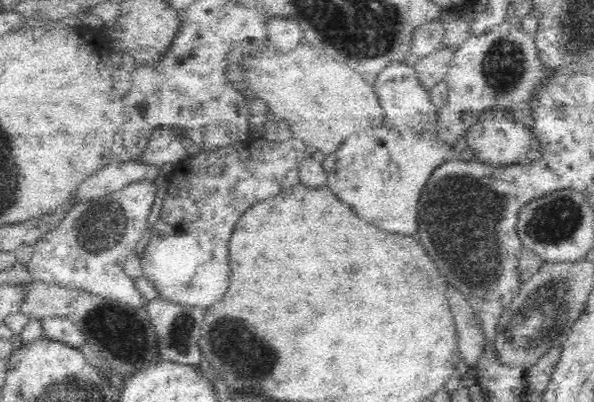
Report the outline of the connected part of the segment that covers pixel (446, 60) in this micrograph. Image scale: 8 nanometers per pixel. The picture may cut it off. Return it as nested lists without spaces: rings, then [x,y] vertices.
[[[443,46],[432,54],[417,59],[414,64],[416,72],[428,91],[436,84],[445,81],[456,52],[457,50],[453,50],[453,48]]]

